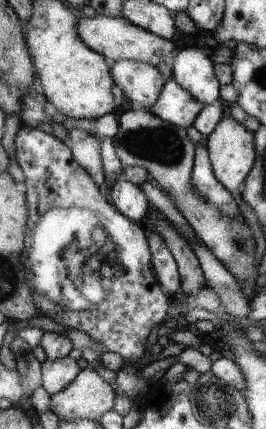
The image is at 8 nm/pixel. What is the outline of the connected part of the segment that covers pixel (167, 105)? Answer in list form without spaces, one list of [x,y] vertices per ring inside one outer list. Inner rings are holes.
[[[171,77],[165,81],[156,103],[148,109],[161,120],[187,130],[205,106]]]

